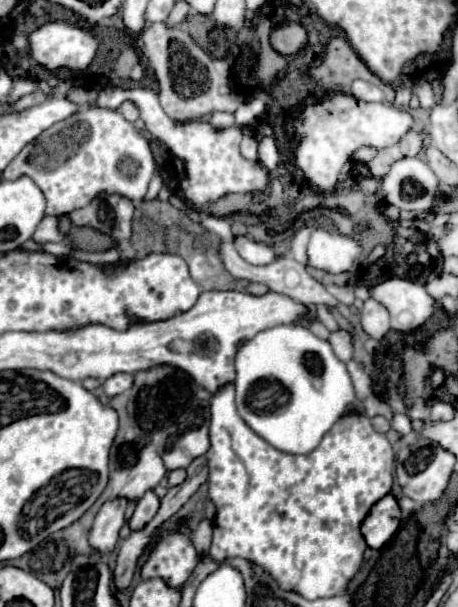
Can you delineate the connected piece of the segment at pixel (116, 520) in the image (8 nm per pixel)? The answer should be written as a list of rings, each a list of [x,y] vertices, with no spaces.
[[[117,498],[117,500],[109,500],[101,506],[99,514],[95,516],[93,528],[89,532],[89,546],[95,552],[105,552],[109,554],[119,540],[119,530],[125,522],[123,514],[127,508],[127,500]]]

